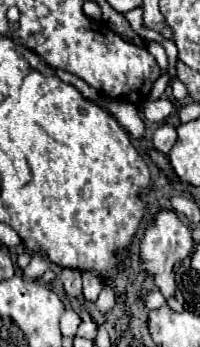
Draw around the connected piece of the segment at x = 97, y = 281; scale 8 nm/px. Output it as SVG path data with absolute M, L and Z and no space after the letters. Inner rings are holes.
M84 270L82 272L82 282L84 282L84 298L88 302L96 302L100 290L102 290L102 278L98 272L92 272L92 270Z

